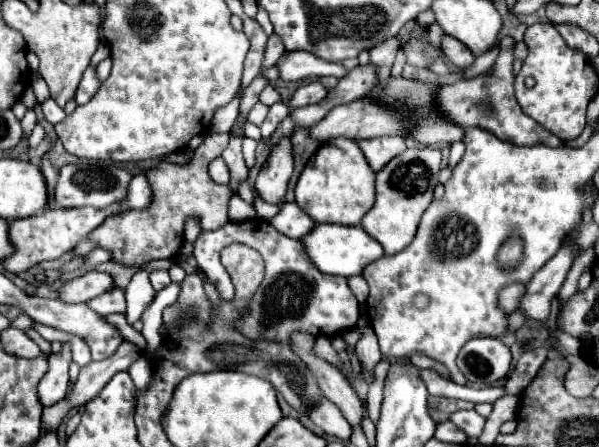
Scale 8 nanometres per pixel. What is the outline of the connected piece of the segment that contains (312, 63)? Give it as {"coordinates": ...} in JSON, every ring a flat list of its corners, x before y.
{"coordinates":[[285,52,275,66,279,68,279,78,285,82,299,82,307,78,321,78,321,76,335,76,337,80,341,80,349,74,343,64,325,62,305,52]]}

